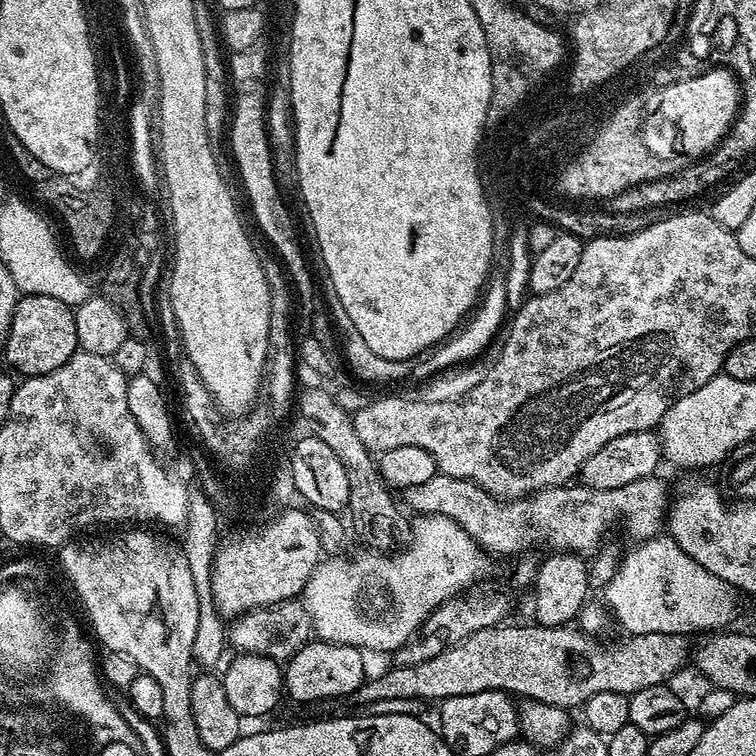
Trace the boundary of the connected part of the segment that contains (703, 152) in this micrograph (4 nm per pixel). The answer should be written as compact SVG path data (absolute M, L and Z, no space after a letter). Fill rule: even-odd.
M717 66L711 78L700 80L690 75L664 92L664 104L656 108L655 122L648 128L651 152L660 152L667 160L683 161L683 156L704 158L712 152L733 125L741 107L742 88L737 77Z

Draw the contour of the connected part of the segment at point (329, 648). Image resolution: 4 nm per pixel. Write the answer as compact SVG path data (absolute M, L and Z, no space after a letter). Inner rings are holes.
M319 638L302 645L282 668L287 699L289 696L300 704L312 704L315 700L332 700L335 696L351 697L366 679L364 656L365 653L354 646L330 644Z

